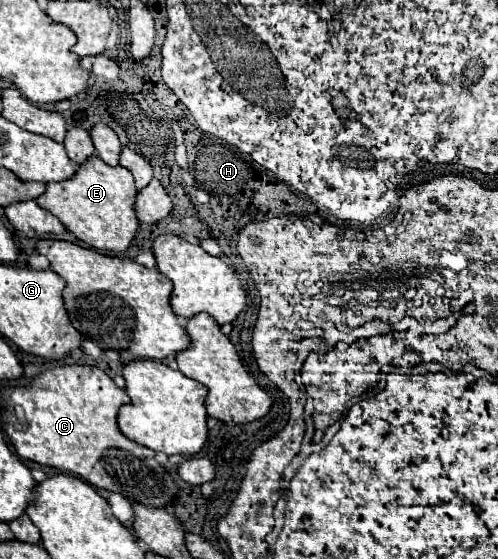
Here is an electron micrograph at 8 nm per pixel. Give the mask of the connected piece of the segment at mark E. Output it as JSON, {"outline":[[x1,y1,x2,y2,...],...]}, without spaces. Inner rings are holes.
{"outline":[[93,156,83,162,83,166,77,166,75,176,71,176,67,182,49,182,45,186,47,190,35,202,47,212,55,214,79,240,93,248,111,250,115,254,121,254,129,248,139,222,133,212,137,188,127,168,107,166,101,158]]}

